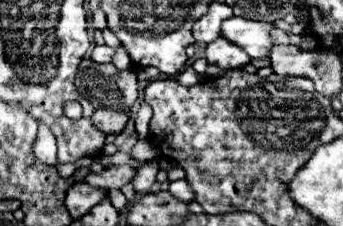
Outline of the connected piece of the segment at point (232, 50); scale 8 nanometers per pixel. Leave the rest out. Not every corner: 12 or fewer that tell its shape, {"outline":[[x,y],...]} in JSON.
{"outline":[[226,37],[206,47],[208,63],[238,69],[250,63],[242,47]]}

